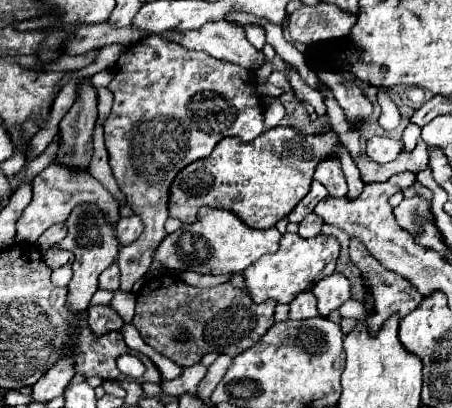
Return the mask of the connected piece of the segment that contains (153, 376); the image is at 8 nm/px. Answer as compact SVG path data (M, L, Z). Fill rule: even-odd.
M137 354L137 356L139 356L139 360L145 364L145 368L147 368L145 376L141 376L141 378L139 378L139 384L143 384L143 382L155 382L155 384L161 384L161 382L163 382L163 378L161 378L159 368L153 364L153 360L151 360L151 358L147 358L145 354Z

